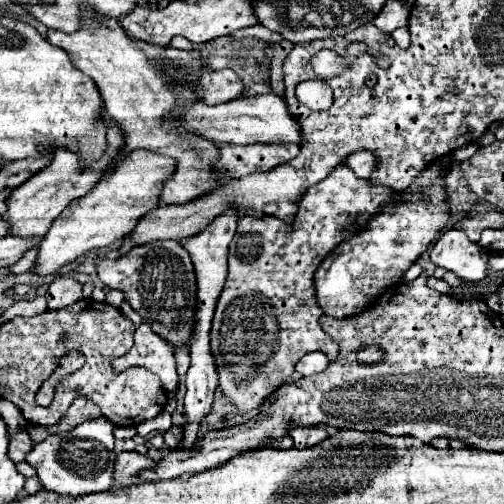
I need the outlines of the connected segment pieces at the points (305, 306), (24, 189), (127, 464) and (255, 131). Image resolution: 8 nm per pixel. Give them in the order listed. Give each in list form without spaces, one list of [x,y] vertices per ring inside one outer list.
[[[340,164],[332,170],[332,174],[306,190],[306,194],[298,202],[294,222],[282,222],[282,218],[278,216],[240,218],[236,236],[230,242],[228,278],[218,298],[210,330],[212,356],[216,360],[216,372],[220,378],[218,388],[238,412],[262,408],[264,402],[290,380],[298,358],[302,358],[304,354],[320,350],[330,360],[336,358],[336,342],[332,342],[318,324],[322,310],[314,296],[314,272],[326,258],[326,254],[330,254],[340,242],[352,238],[354,234],[360,234],[372,220],[372,214],[378,214],[386,204],[396,202],[402,202],[398,190],[388,186],[376,186],[370,180],[356,178],[352,170],[348,170],[348,166]]]
[[[102,114],[102,118],[108,122],[108,154],[104,154],[106,158],[100,162],[92,162],[92,166],[88,168],[80,168],[80,160],[76,158],[76,154],[72,154],[70,150],[56,150],[52,162],[40,172],[36,172],[28,182],[12,190],[10,198],[6,200],[6,212],[2,214],[2,220],[10,228],[8,236],[20,236],[20,238],[32,238],[32,240],[42,238],[48,232],[48,226],[52,224],[52,220],[72,200],[88,194],[88,190],[100,180],[104,170],[108,170],[108,166],[116,160],[116,150],[120,150],[122,146],[120,130],[116,130],[116,124],[106,114]]]
[[[120,452],[116,458],[114,482],[118,486],[132,486],[140,482],[140,474],[144,470],[152,470],[156,462],[150,456],[142,456],[138,452]]]
[[[266,94],[266,96],[242,96],[240,100],[208,106],[204,102],[194,104],[188,112],[180,116],[184,122],[186,130],[196,130],[200,136],[216,142],[216,144],[268,144],[268,142],[292,142],[300,144],[302,142],[302,132],[300,124],[294,116],[288,114],[286,102],[276,96],[276,94]]]

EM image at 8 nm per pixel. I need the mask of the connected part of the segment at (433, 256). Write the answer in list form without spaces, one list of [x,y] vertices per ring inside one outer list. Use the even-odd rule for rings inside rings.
[[[448,228],[430,250],[430,260],[436,266],[458,274],[466,282],[478,282],[486,278],[488,256],[488,252],[480,250],[480,246],[470,242],[466,234],[456,228]]]

